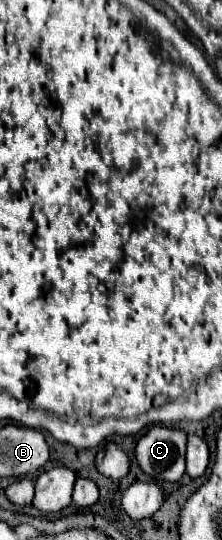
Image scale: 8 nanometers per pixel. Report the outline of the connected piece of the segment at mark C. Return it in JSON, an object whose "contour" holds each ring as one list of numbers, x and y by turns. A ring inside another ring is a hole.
{"contour":[[153,425,137,443,135,457,145,475,155,481,179,481,185,473,187,431]]}

